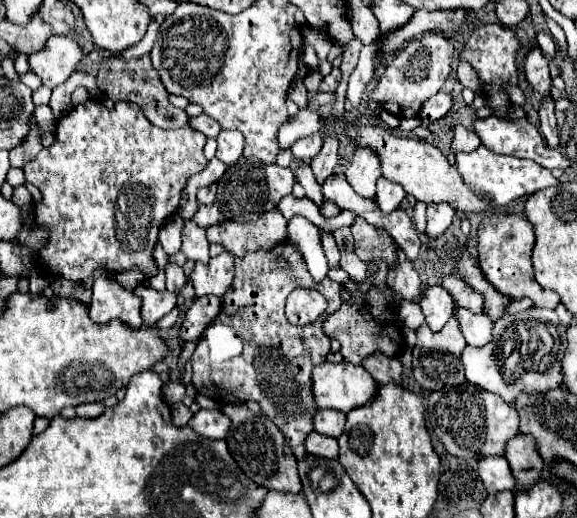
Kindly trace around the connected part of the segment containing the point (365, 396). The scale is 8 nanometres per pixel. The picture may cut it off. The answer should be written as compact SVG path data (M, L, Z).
M325 361L313 369L313 395L319 409L349 413L355 407L371 403L375 393L377 381L361 365Z

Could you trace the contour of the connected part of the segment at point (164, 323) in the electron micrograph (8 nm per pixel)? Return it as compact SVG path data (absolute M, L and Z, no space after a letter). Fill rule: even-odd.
M174 307L170 313L164 316L158 323L157 326L160 329L170 329L176 326L176 322L180 318L180 309L179 307Z

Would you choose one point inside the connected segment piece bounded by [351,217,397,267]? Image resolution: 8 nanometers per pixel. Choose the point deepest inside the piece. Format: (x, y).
(370, 242)

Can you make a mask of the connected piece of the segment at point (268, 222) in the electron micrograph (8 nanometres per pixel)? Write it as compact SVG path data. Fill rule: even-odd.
M279 209L267 211L253 223L235 223L225 221L207 229L209 243L223 245L225 251L235 257L243 257L245 253L271 249L283 241L287 233L287 221Z

